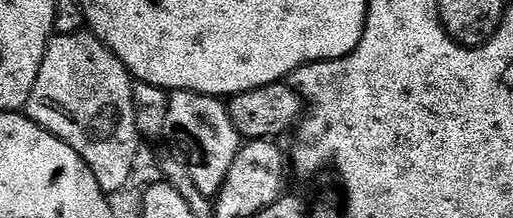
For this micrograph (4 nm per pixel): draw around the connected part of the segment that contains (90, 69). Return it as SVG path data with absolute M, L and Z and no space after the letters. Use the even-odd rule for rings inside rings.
M82 31L49 38L49 46L39 67L39 79L29 96L28 117L51 135L65 141L71 151L80 155L106 195L114 195L128 187L133 168L137 165L137 152L143 144L143 138L135 127L134 84L134 78L125 64L92 32Z

